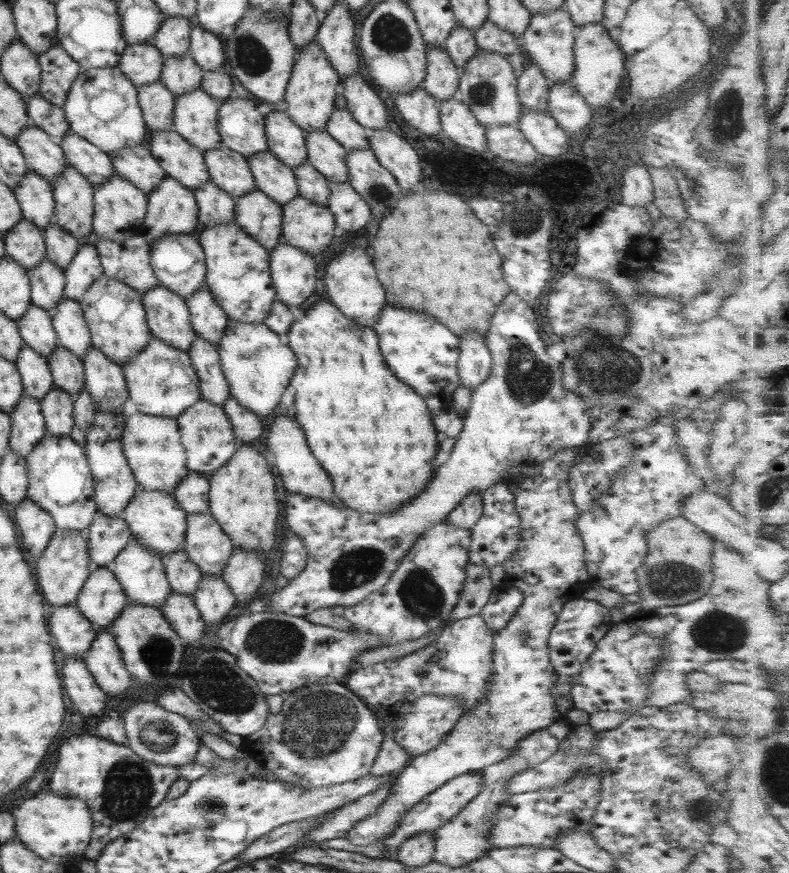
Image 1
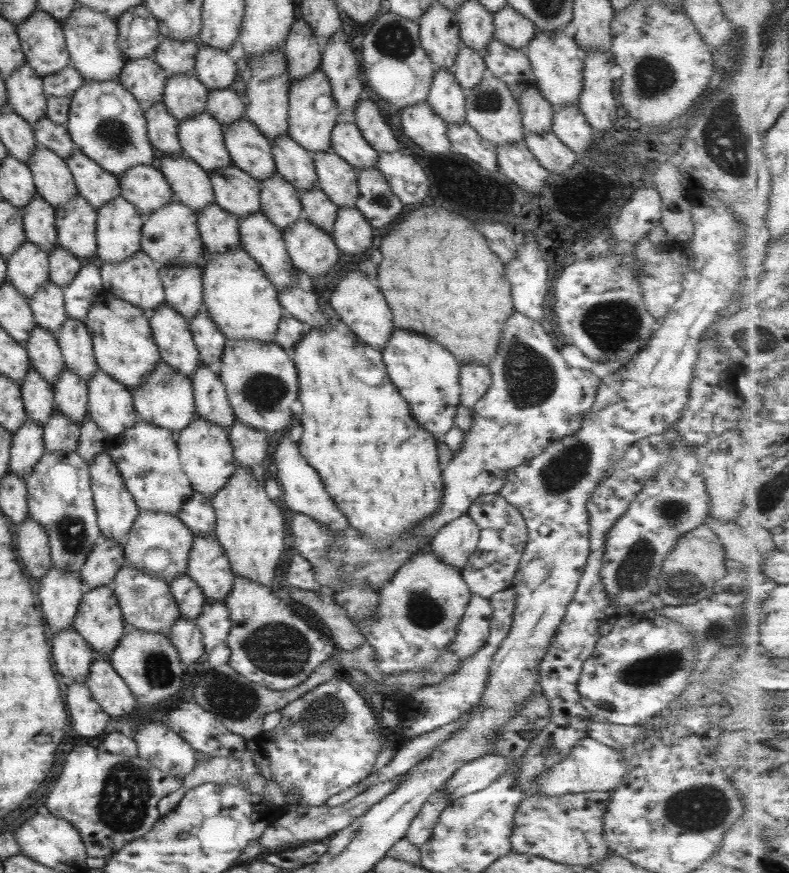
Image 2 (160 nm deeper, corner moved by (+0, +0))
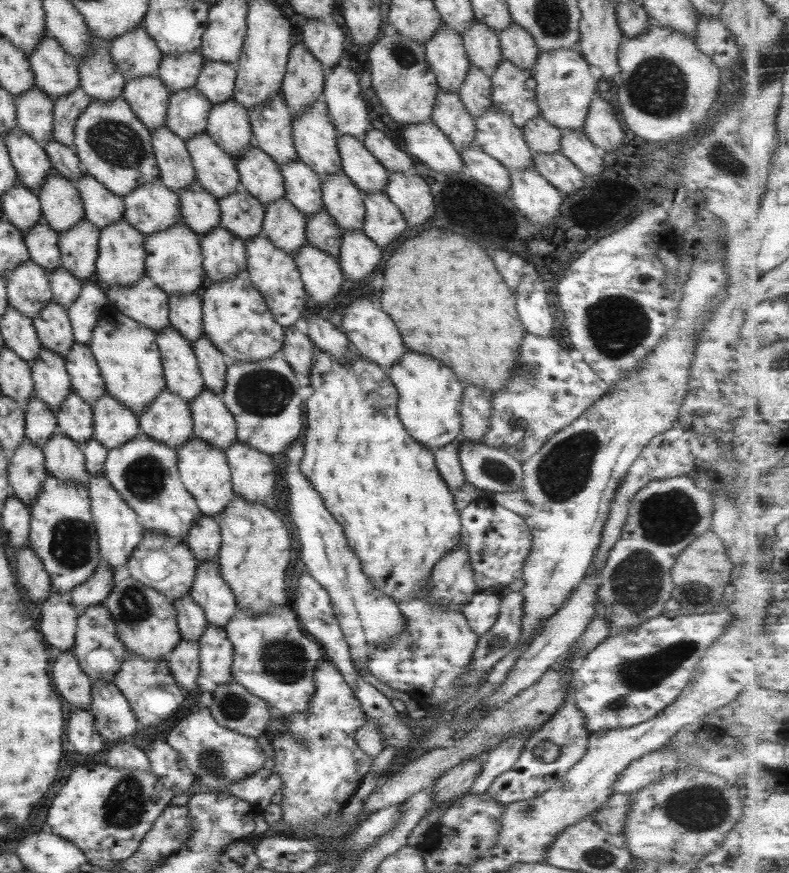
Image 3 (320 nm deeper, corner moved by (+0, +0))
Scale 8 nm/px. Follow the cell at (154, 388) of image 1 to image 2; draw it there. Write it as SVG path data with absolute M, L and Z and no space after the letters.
M161 360L153 367L146 379L130 393L137 419L164 428L172 432L174 437L195 418L192 382L189 376L179 374Z

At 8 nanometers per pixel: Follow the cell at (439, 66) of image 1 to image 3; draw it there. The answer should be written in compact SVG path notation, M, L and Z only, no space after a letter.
M438 92L429 118L456 151L474 142L474 120L455 92Z

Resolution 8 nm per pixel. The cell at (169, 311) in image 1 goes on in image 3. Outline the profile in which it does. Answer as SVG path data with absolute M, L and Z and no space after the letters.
M170 324L155 331L164 386L185 402L191 402L204 388L190 342Z

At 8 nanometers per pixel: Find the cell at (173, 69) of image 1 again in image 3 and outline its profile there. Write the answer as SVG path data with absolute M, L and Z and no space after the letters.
M194 86L169 94L164 125L177 138L189 140L206 128L212 104Z

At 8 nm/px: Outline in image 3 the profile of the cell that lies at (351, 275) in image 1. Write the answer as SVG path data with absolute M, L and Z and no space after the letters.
M357 298L345 306L341 313L341 328L354 352L368 358L383 370L387 370L401 358L403 344L393 322L383 310L375 308L371 300Z

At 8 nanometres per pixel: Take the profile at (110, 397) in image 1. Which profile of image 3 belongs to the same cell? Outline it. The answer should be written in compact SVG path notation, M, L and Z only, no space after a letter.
M104 391L92 407L92 437L105 448L111 450L131 440L138 430L137 414L117 402L109 392Z

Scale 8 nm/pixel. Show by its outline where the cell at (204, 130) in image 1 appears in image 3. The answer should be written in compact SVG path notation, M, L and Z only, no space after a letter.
M205 129L198 132L193 138L184 141L188 155L193 167L193 181L201 185L203 191L209 193L211 197L221 199L239 187L238 175L235 168L235 158L223 152L206 133Z

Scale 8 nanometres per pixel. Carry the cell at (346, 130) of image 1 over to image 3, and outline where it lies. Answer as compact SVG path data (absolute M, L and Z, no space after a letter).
M339 134L337 142L341 172L349 181L364 193L384 191L388 172L371 156L361 141L348 134Z

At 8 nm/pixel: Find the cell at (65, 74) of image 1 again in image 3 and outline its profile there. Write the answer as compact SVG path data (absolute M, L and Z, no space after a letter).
M77 87L65 96L53 96L52 101L52 138L63 146L72 146L75 121L90 103L90 98Z

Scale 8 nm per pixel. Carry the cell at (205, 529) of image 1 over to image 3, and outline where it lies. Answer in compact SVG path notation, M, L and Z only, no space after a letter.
M215 559L199 560L188 595L201 607L206 624L220 626L223 629L237 607L233 593L219 576Z

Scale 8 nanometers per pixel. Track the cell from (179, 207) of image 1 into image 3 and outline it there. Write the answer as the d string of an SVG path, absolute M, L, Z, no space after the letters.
M178 222L153 235L144 236L144 274L168 296L196 292L202 283L206 283L202 269L202 254L198 246L199 240L193 230Z

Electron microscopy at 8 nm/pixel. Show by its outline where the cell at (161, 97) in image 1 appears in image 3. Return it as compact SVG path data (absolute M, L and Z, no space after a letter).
M165 125L149 132L153 156L158 169L161 185L171 193L179 193L191 187L193 168L185 143L177 138Z

